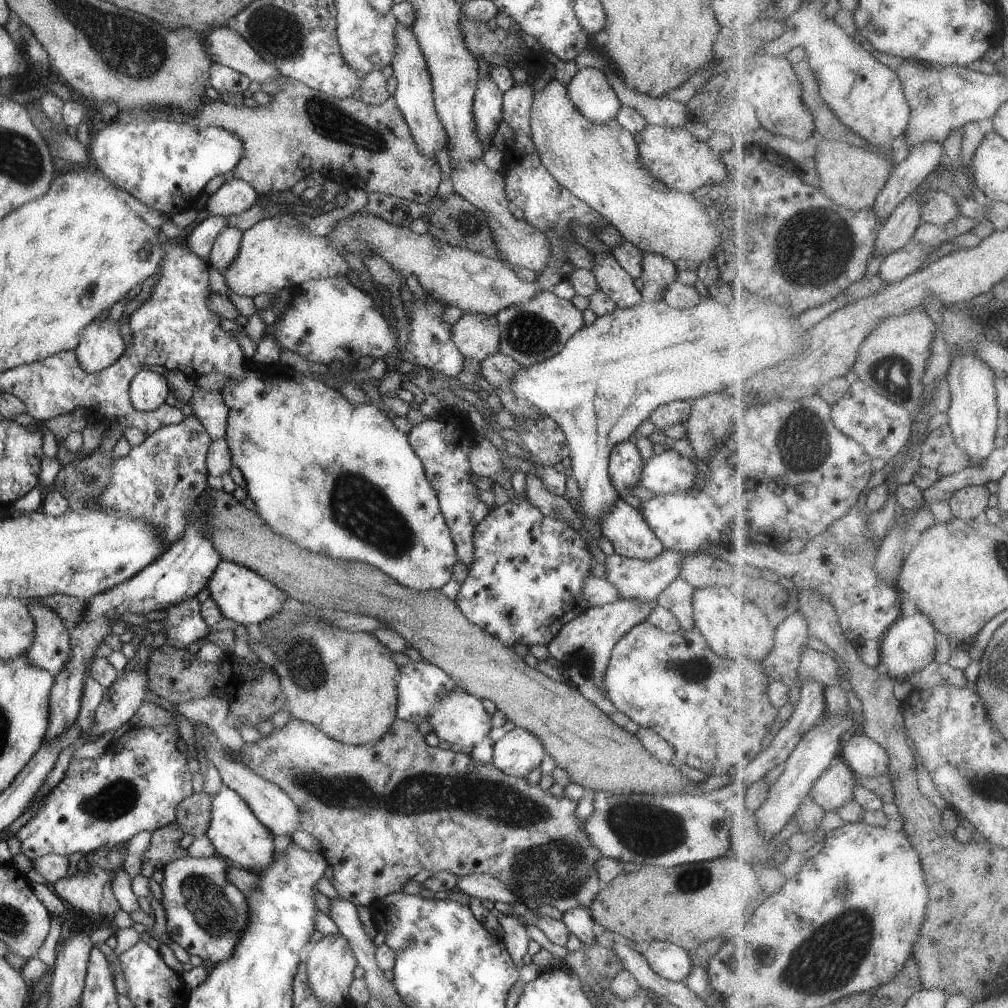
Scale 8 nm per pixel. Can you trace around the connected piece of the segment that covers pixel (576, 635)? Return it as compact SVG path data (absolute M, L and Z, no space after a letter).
M618 600L614 603L608 603L602 606L596 606L588 608L584 613L581 613L574 620L570 620L567 624L564 624L563 628L560 628L560 632L554 636L554 639L547 645L549 657L551 662L554 664L565 664L570 662L572 658L576 657L589 657L592 660L592 682L604 692L604 696L606 696L606 688L604 688L604 682L602 682L602 678L604 678L604 672L606 672L606 668L608 668L608 664L610 662L610 656L612 654L612 650L616 645L616 642L620 640L624 634L627 634L634 626L638 625L640 622L644 622L644 620L648 619L650 616L650 612L652 612L655 605L650 604L650 602L646 602L646 604L642 604L642 602L636 602L636 600Z

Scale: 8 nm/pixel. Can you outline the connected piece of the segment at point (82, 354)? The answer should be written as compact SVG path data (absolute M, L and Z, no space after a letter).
M107 317L90 322L80 332L74 352L86 374L98 374L115 364L123 356L124 350L126 344L120 334L119 322Z

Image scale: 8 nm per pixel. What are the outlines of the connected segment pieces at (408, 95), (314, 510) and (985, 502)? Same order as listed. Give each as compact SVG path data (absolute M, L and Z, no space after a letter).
M395 22L395 30L392 69L394 69L393 76L396 77L398 86L396 86L392 98L394 98L406 125L410 128L412 138L414 138L416 146L420 148L420 152L424 152L428 158L436 159L436 154L448 144L448 134L436 114L430 70L428 70L428 64L426 64L424 54L420 50L420 44L414 36L414 30L410 26L404 26L404 24L397 22Z
M280 365L246 367L244 378L228 382L222 388L221 396L229 411L224 440L230 448L232 465L240 470L246 480L245 491L247 497L254 502L258 516L278 536L288 538L290 542L294 542L296 546L304 548L312 554L328 556L332 560L365 562L370 566L376 566L378 570L388 574L390 578L394 578L396 583L402 584L414 592L430 589L441 590L453 578L452 567L459 559L450 530L440 511L436 490L432 488L430 480L426 478L422 462L414 453L407 434L400 432L384 411L372 403L356 406L356 404L348 402L339 391L330 388L317 373L303 374L294 369L284 369Z
M975 485L960 490L951 501L955 516L966 521L985 518L992 495L988 485Z

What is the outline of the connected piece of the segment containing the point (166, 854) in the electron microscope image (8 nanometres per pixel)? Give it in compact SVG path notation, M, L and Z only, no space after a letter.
M168 824L164 828L154 831L150 842L150 848L146 850L146 854L142 856L144 863L154 860L158 862L158 866L166 866L168 862L183 858L186 850L180 846L180 839L185 835L178 828L178 824Z

